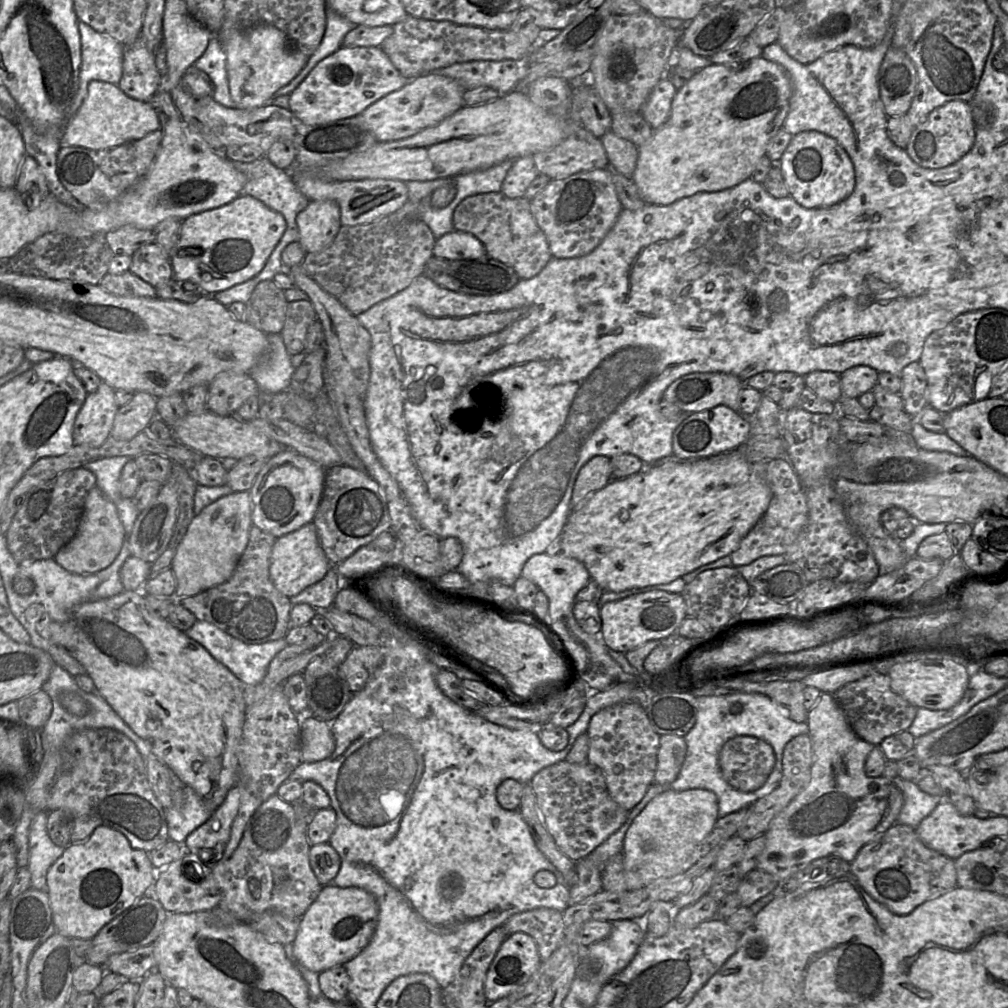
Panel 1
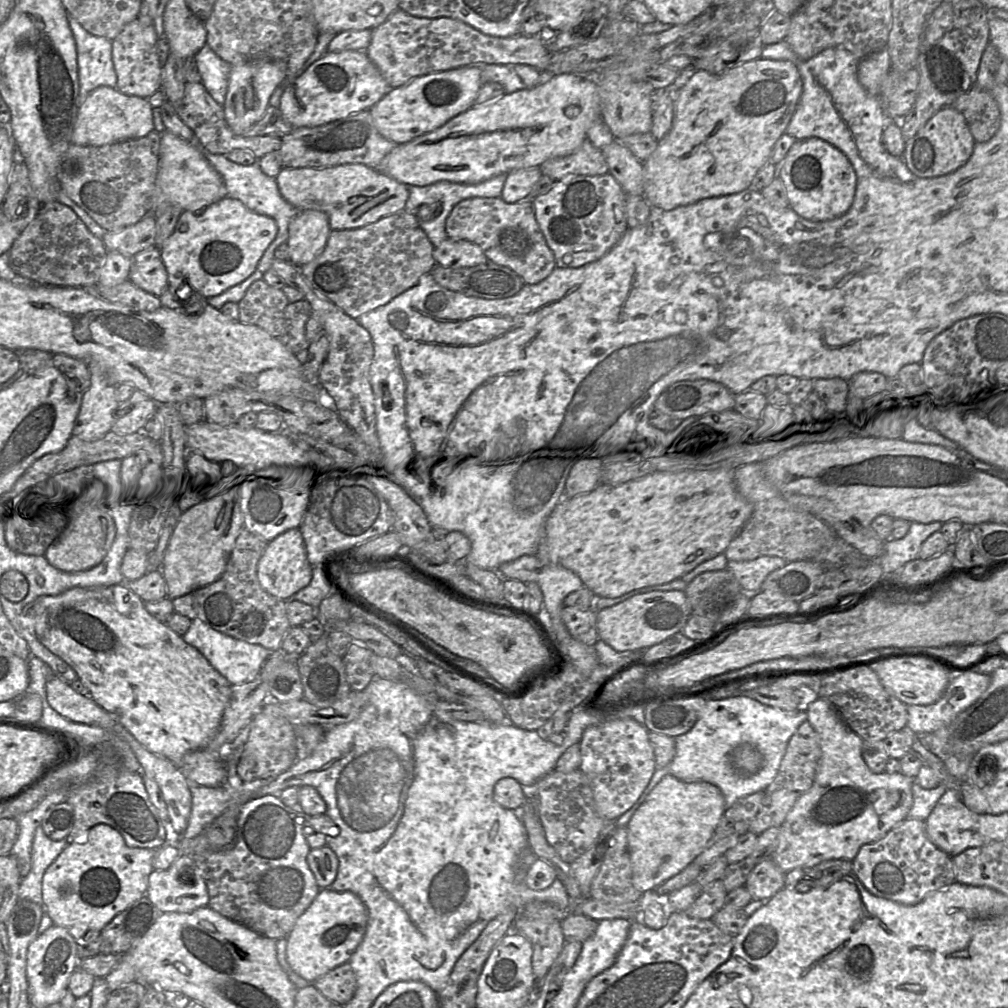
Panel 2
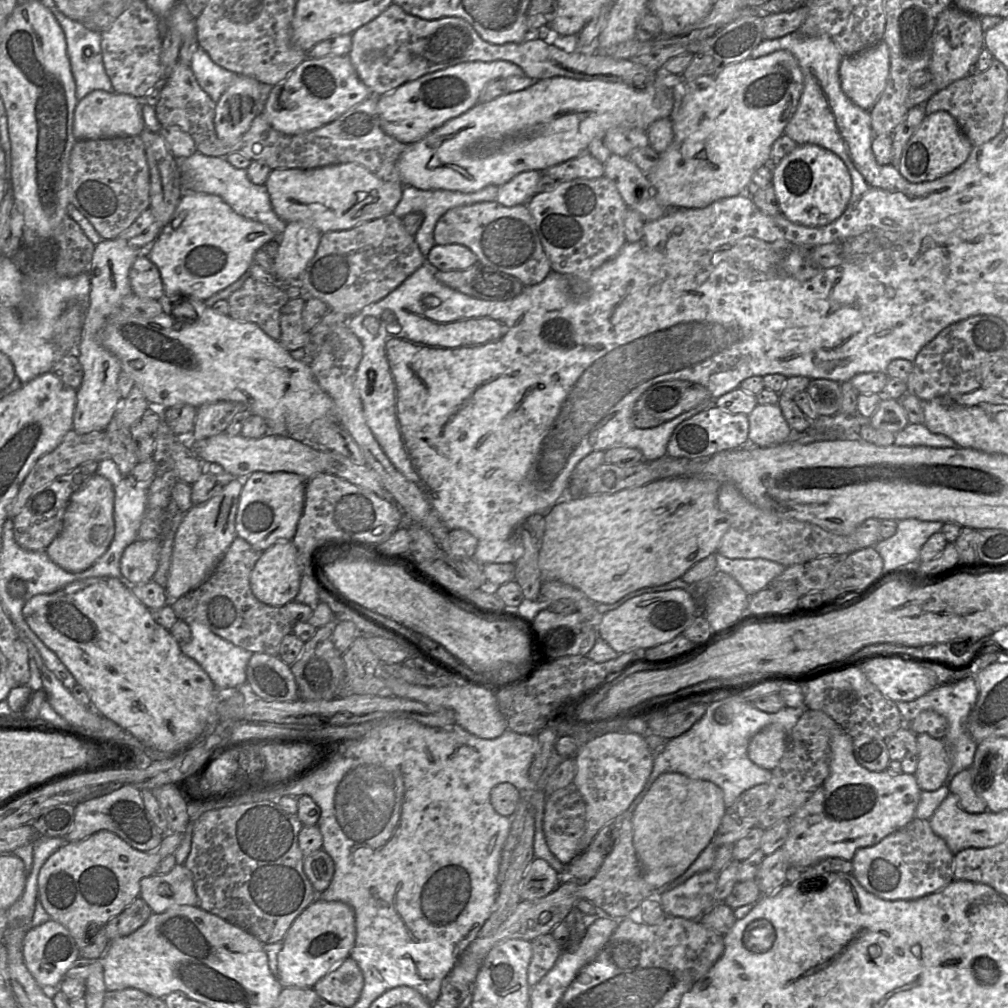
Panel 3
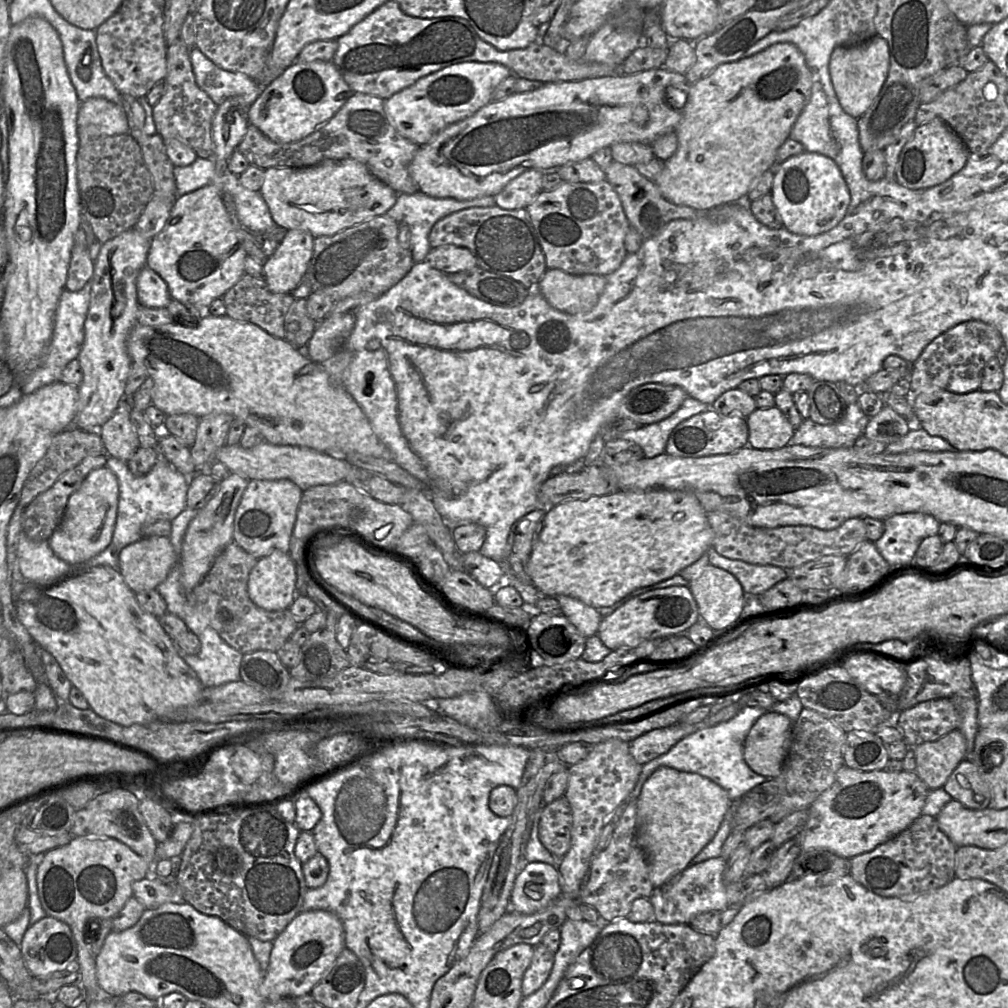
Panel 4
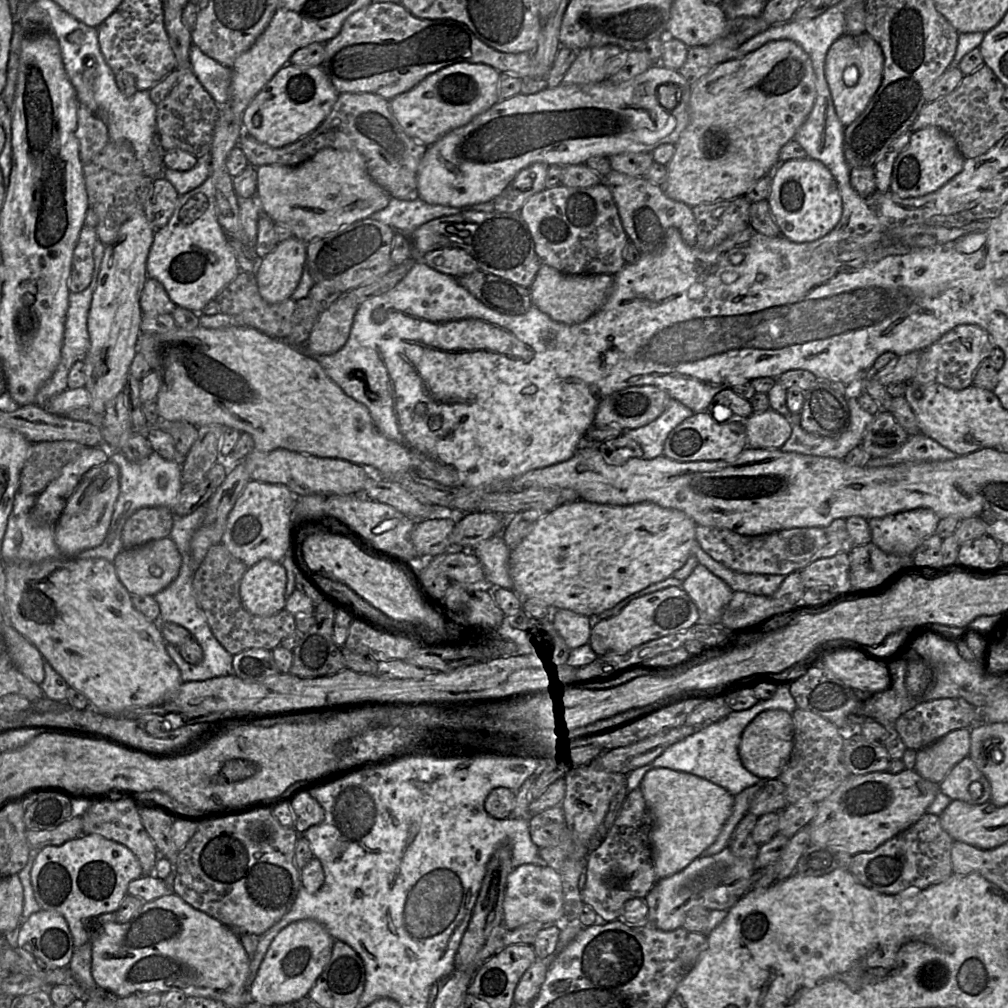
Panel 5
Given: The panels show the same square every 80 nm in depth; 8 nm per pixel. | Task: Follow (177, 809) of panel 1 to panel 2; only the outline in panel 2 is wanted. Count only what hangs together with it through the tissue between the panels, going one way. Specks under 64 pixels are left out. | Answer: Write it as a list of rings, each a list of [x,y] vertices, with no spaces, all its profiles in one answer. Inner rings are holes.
[[[189,783],[189,789],[192,796],[192,808],[187,828],[181,835],[173,830],[170,821],[165,821],[166,841],[164,845],[175,844],[177,846],[179,840],[190,840],[196,837],[236,801],[236,795],[227,784],[212,788]]]

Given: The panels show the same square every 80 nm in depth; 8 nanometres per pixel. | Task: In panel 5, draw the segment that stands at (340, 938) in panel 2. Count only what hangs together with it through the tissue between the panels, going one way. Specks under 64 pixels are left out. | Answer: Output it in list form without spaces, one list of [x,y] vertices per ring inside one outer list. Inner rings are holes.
[[[317,921],[293,922],[273,939],[249,989],[249,1001],[262,1005],[284,1005],[308,996],[332,954],[334,938]]]

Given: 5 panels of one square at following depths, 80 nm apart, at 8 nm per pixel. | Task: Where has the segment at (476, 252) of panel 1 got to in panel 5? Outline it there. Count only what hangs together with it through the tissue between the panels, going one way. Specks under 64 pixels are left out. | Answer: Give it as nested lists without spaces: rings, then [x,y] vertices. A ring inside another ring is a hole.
[[[444,248],[426,253],[423,261],[431,268],[456,279],[479,269],[476,260],[460,248]]]

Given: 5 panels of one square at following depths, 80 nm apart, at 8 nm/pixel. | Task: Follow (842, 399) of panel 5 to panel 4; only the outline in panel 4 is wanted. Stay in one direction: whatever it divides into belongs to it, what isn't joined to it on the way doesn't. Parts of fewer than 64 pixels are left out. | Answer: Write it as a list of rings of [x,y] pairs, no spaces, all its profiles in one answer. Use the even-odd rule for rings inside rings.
[[[815,381],[808,390],[808,395],[808,419],[820,425],[832,425],[844,417],[848,405],[836,383]]]

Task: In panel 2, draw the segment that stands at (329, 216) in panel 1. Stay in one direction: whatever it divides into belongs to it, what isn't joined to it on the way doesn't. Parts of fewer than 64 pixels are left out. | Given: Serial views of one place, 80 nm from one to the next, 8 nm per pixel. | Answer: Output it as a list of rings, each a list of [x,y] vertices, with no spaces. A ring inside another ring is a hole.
[[[317,210],[299,212],[289,224],[287,243],[289,262],[304,266],[319,256],[328,241],[331,228],[326,213]]]

